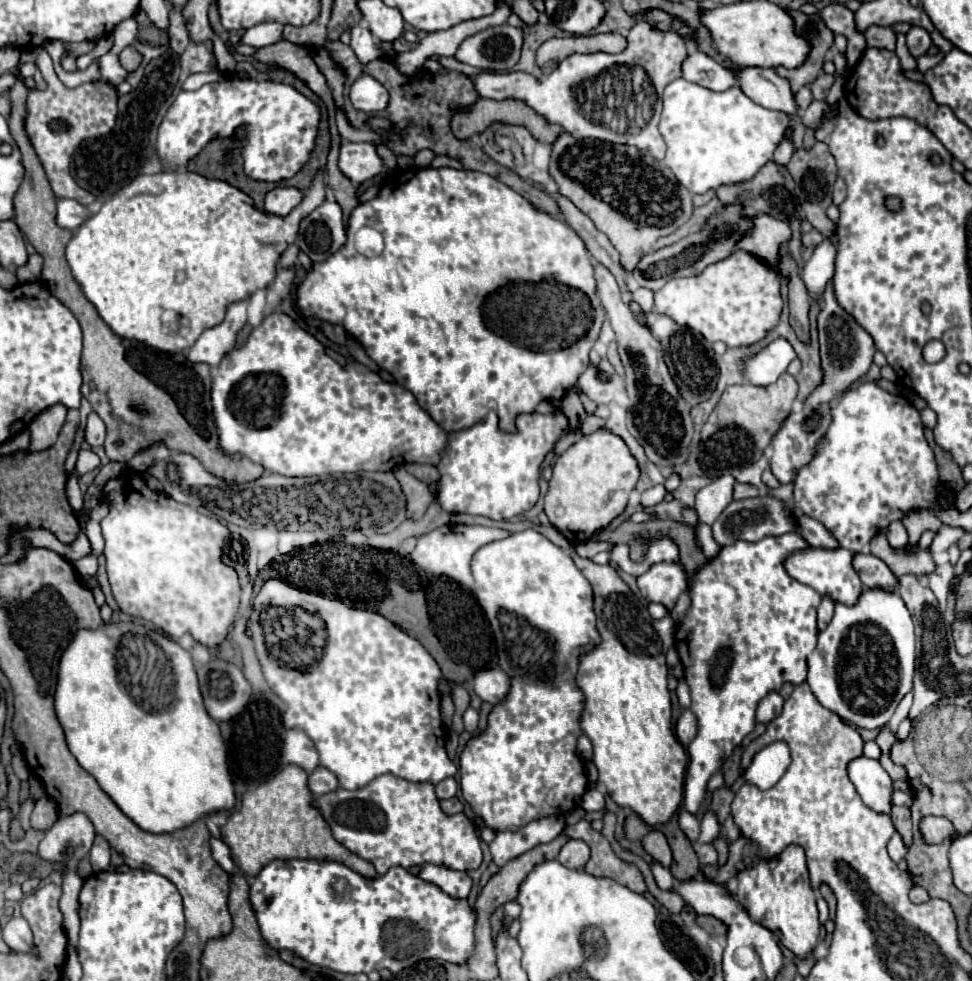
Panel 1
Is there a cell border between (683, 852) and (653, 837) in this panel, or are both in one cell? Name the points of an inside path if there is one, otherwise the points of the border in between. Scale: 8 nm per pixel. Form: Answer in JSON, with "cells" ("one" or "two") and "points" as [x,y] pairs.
{"cells":"two","points":[[661,828],[662,830],[664,830],[664,833],[666,835],[667,841],[669,842],[673,854],[673,861],[671,861],[671,866],[669,868]]}

